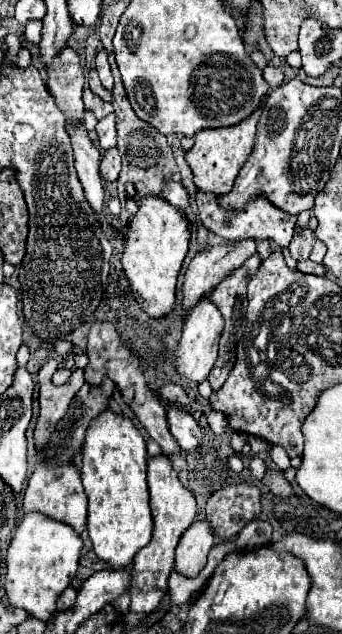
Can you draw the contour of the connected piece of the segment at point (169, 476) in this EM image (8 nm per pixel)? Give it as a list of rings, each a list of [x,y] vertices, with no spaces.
[[[165,454],[153,456],[147,460],[147,484],[151,494],[151,512],[153,512],[153,538],[141,548],[133,558],[133,584],[131,584],[131,604],[129,612],[149,614],[157,608],[161,596],[167,590],[167,578],[175,564],[175,546],[183,532],[195,522],[197,502],[195,496],[179,482],[171,460]]]

